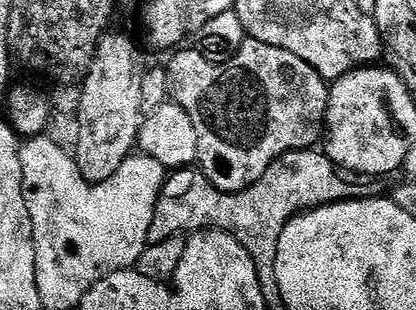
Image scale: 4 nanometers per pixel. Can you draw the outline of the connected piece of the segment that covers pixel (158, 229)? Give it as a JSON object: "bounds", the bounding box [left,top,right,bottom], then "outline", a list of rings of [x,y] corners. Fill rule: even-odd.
{"bounds":[148,149,385,263],"outline":[[[319,149],[295,150],[289,154],[283,154],[277,162],[252,186],[238,191],[236,194],[226,194],[223,190],[216,190],[214,184],[210,184],[208,177],[200,173],[196,168],[180,168],[176,174],[167,179],[163,190],[160,191],[160,199],[154,212],[154,220],[150,224],[148,233],[149,243],[161,242],[167,238],[175,238],[181,232],[195,232],[205,228],[214,230],[227,230],[233,234],[252,255],[256,263],[263,263],[263,258],[275,259],[276,245],[282,236],[282,228],[291,218],[306,210],[315,210],[317,206],[328,206],[332,202],[346,202],[350,198],[374,198],[385,193],[383,181],[380,180],[349,180],[341,171],[328,159],[327,153]]]}

